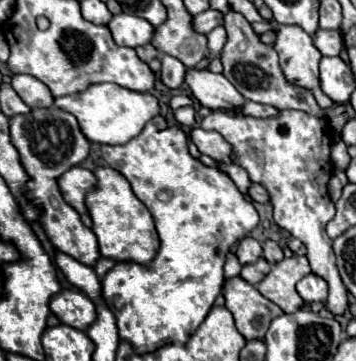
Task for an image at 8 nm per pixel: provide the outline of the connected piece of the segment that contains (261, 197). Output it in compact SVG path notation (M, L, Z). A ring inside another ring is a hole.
M257 183L251 185L249 195L251 195L251 199L257 201L257 203L269 203L269 191L267 191L263 185L257 185Z

